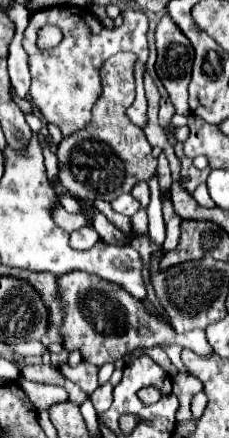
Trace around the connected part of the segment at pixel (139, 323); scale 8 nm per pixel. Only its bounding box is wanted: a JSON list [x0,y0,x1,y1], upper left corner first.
[57,269,213,367]

